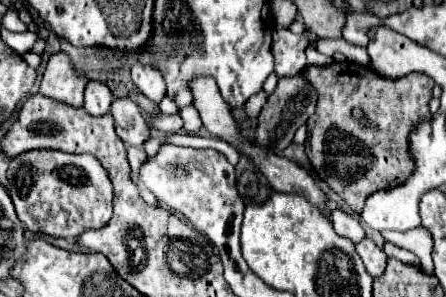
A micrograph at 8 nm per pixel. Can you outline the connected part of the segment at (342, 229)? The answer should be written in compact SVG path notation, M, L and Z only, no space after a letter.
M337 209L331 213L331 219L337 234L349 238L354 244L364 239L365 233L357 218Z

